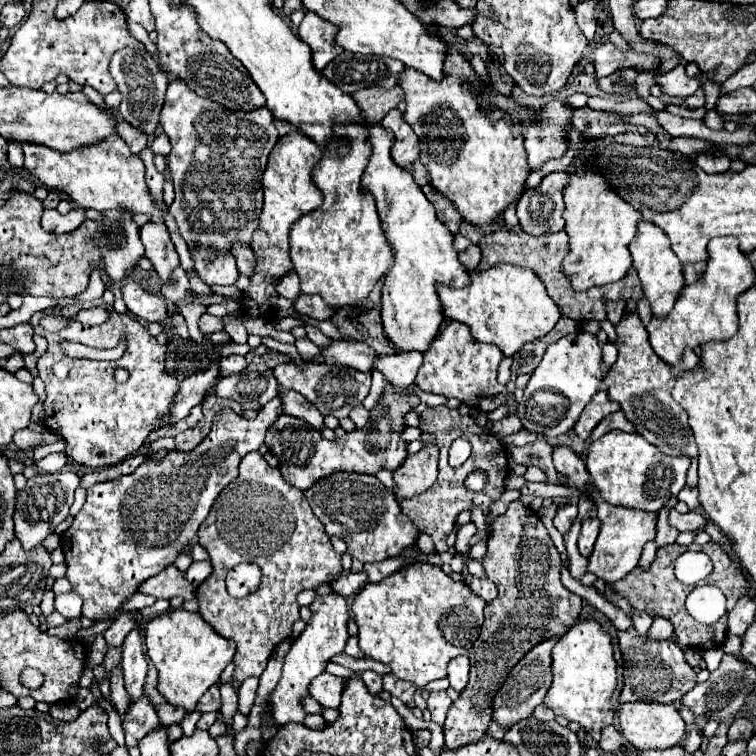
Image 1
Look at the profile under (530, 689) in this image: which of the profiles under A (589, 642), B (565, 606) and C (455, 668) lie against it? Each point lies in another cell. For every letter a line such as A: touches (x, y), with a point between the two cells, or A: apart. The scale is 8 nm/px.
A: touches (551, 669)
B: touches (513, 667)
C: apart

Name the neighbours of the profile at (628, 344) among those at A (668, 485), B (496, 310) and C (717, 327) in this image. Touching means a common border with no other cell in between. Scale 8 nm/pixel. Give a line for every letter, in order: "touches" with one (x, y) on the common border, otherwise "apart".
A: touches (660, 449)
B: apart
C: touches (660, 357)

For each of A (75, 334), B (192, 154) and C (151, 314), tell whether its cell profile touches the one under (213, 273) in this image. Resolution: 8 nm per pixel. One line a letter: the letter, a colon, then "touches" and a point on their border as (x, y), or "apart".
A: apart
B: touches (211, 250)
C: apart

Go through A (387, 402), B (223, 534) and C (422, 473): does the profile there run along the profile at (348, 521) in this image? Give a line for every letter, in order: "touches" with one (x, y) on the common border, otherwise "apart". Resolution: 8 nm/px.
A: touches (339, 471)
B: touches (315, 515)
C: touches (395, 497)

